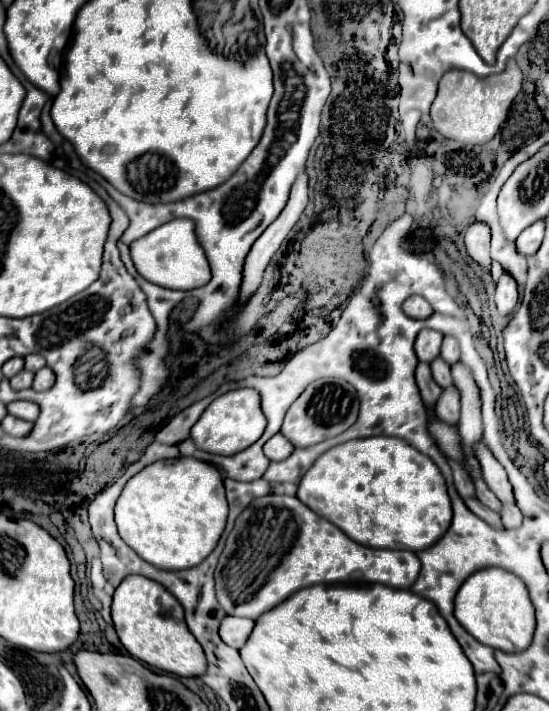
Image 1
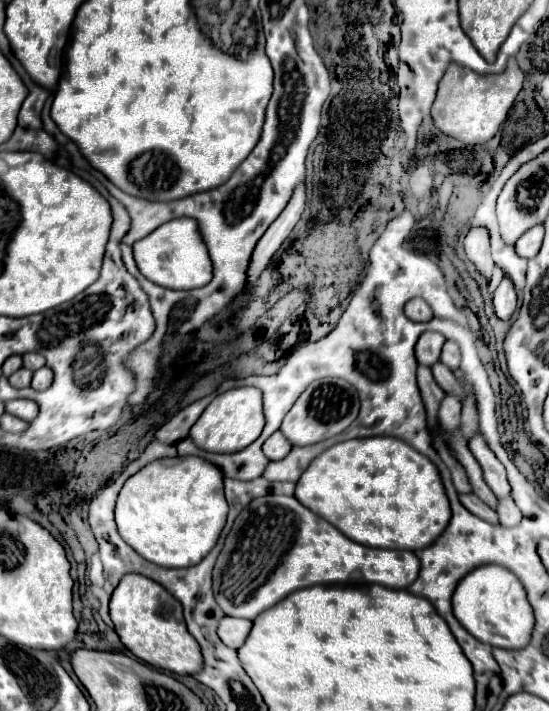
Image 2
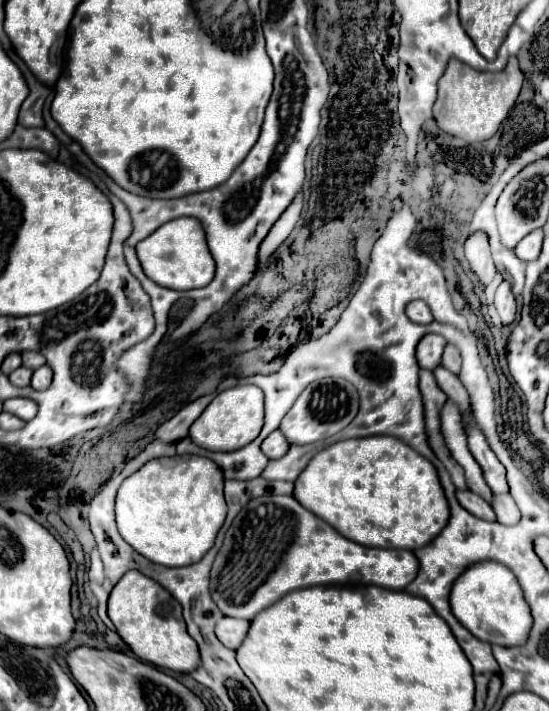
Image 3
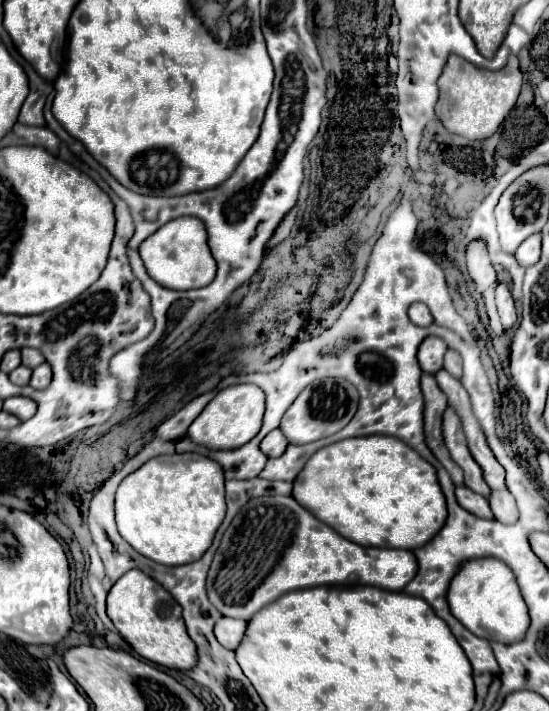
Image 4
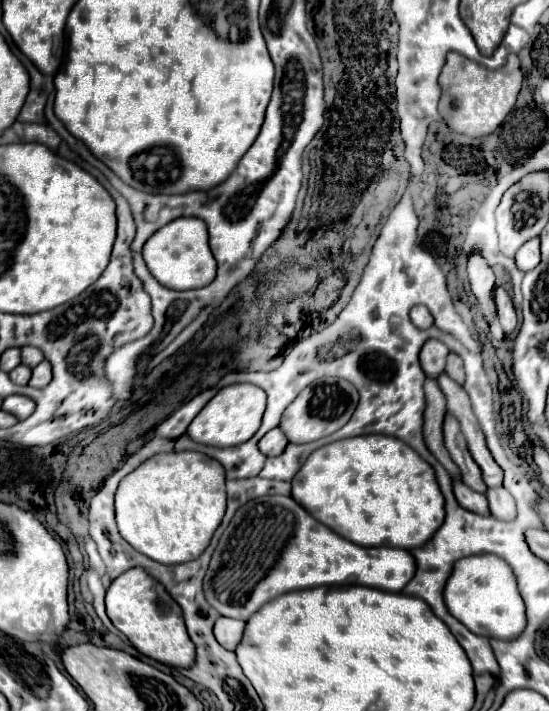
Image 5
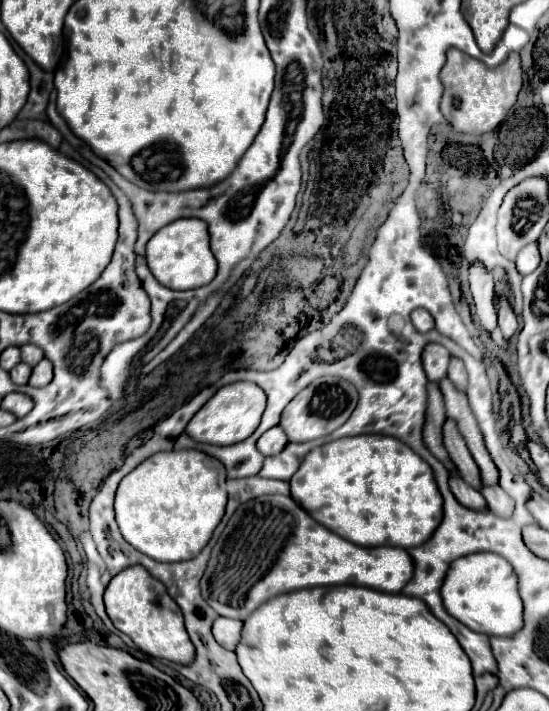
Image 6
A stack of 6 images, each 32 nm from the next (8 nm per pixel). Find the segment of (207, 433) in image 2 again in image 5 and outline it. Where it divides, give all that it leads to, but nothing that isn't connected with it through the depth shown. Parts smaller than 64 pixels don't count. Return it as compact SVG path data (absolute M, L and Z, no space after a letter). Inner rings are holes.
M232 384L222 388L204 408L202 412L192 420L188 426L188 436L206 446L214 448L230 448L248 442L256 430L260 428L262 414L266 408L266 394L262 388L256 388L254 384Z

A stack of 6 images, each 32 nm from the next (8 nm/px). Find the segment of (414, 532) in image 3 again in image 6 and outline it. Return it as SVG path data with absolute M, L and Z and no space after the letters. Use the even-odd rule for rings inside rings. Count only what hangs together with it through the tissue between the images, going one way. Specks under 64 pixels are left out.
M384 434L340 438L314 448L292 476L292 498L320 524L358 546L414 548L424 544L442 522L442 494L432 468L402 440Z

